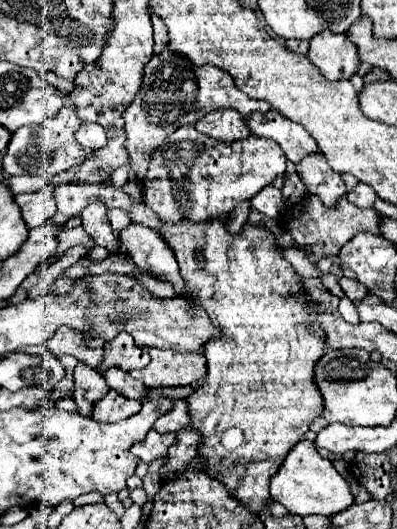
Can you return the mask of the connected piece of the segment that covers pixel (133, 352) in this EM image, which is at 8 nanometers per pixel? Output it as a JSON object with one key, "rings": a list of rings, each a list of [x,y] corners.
{"rings":[[[116,336],[104,346],[104,360],[98,366],[98,374],[104,374],[108,368],[120,368],[130,372],[136,368],[144,368],[148,362],[150,356],[134,344],[132,336]]]}

